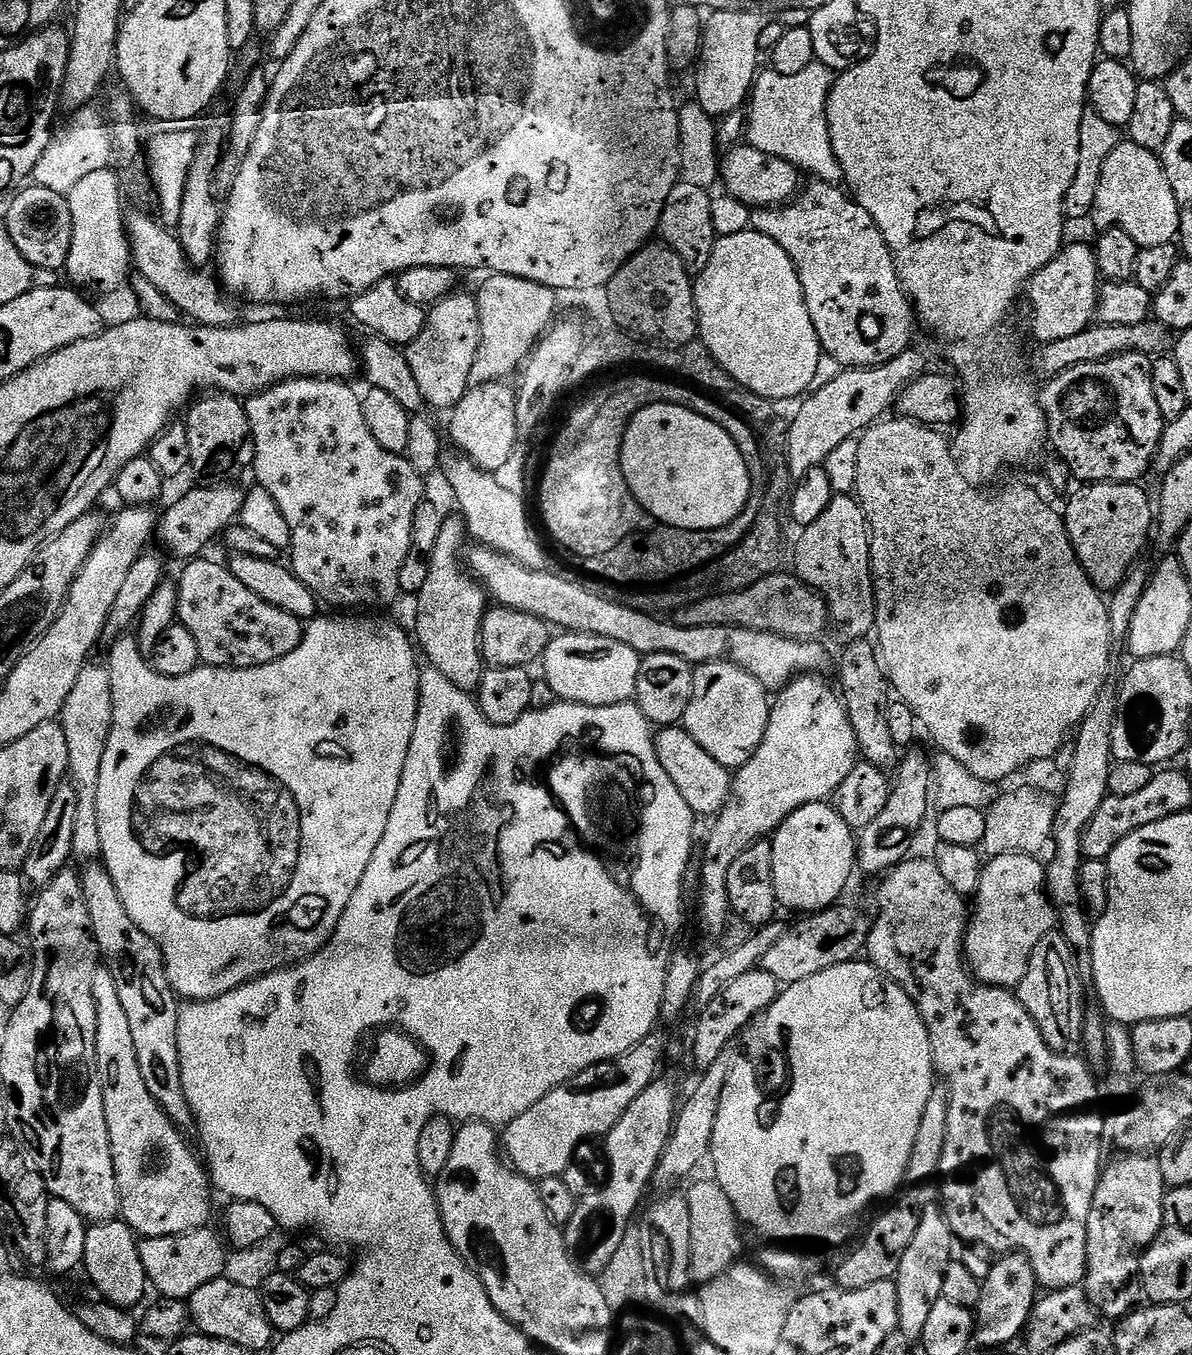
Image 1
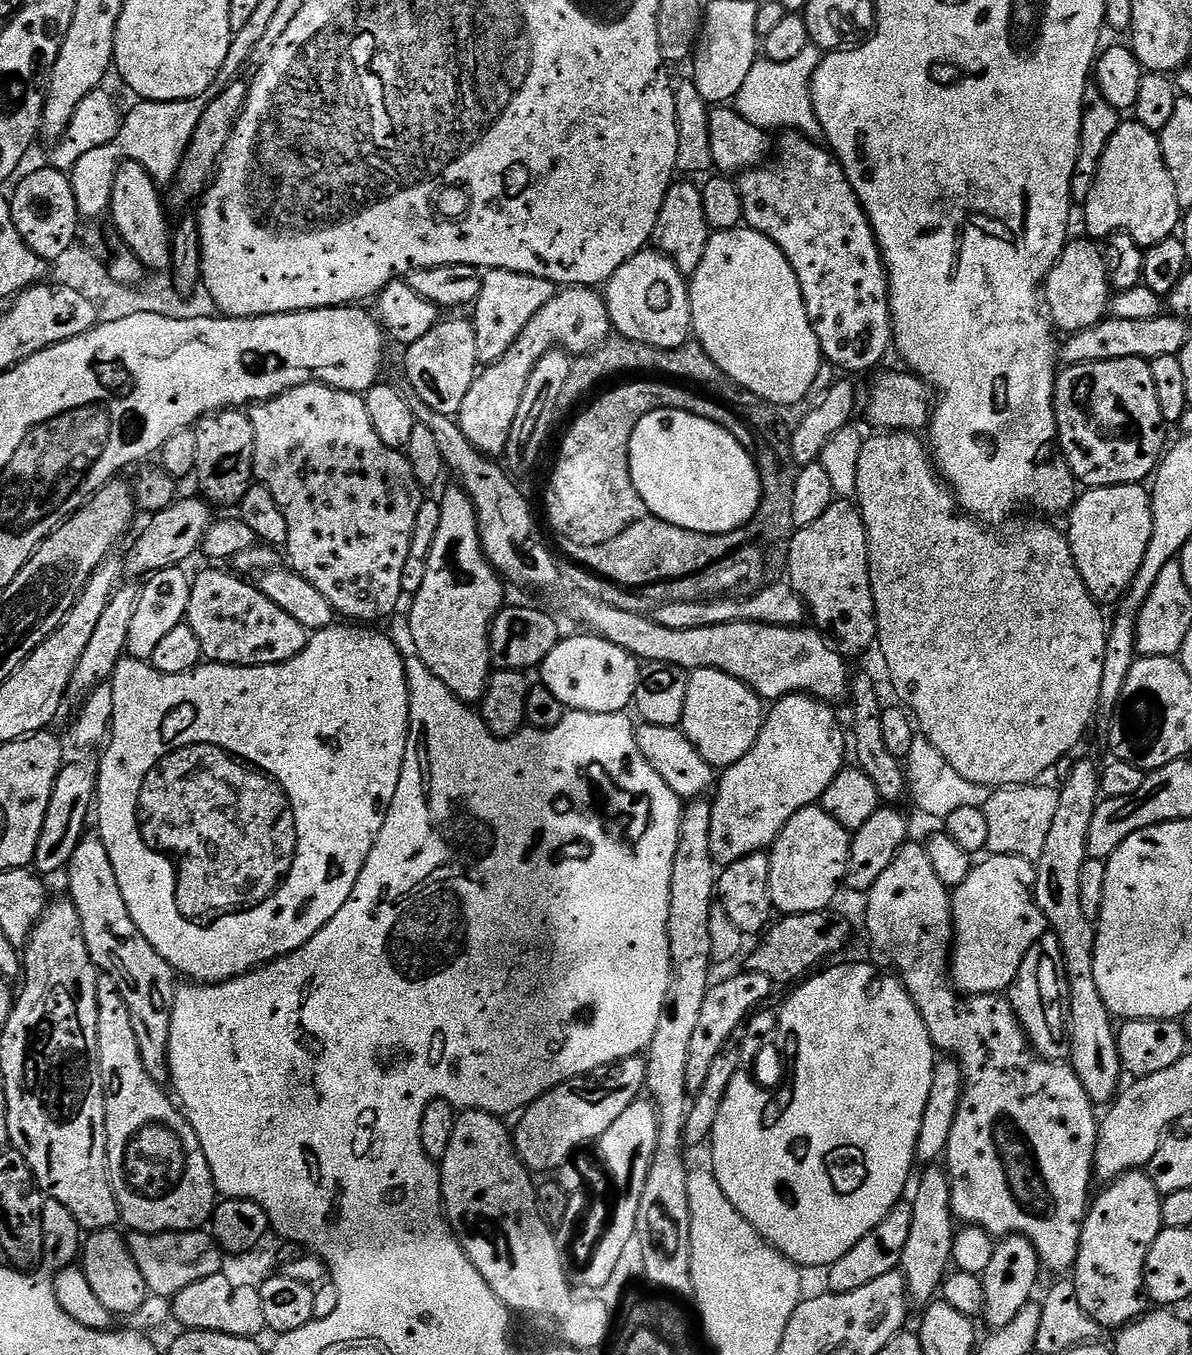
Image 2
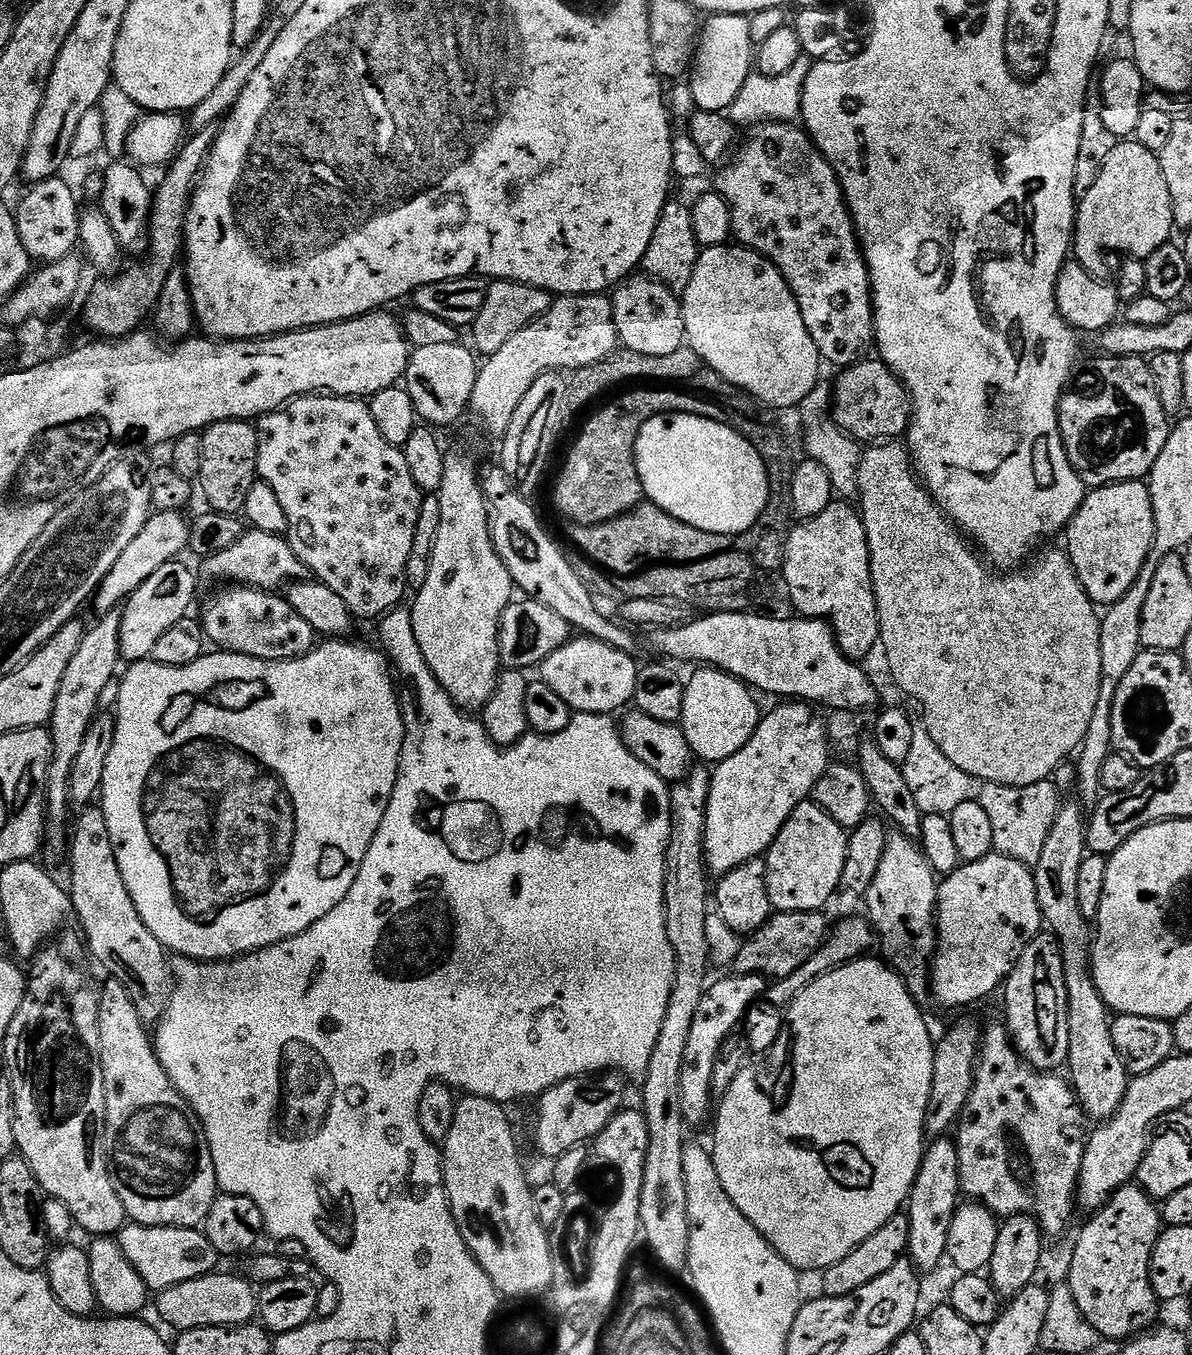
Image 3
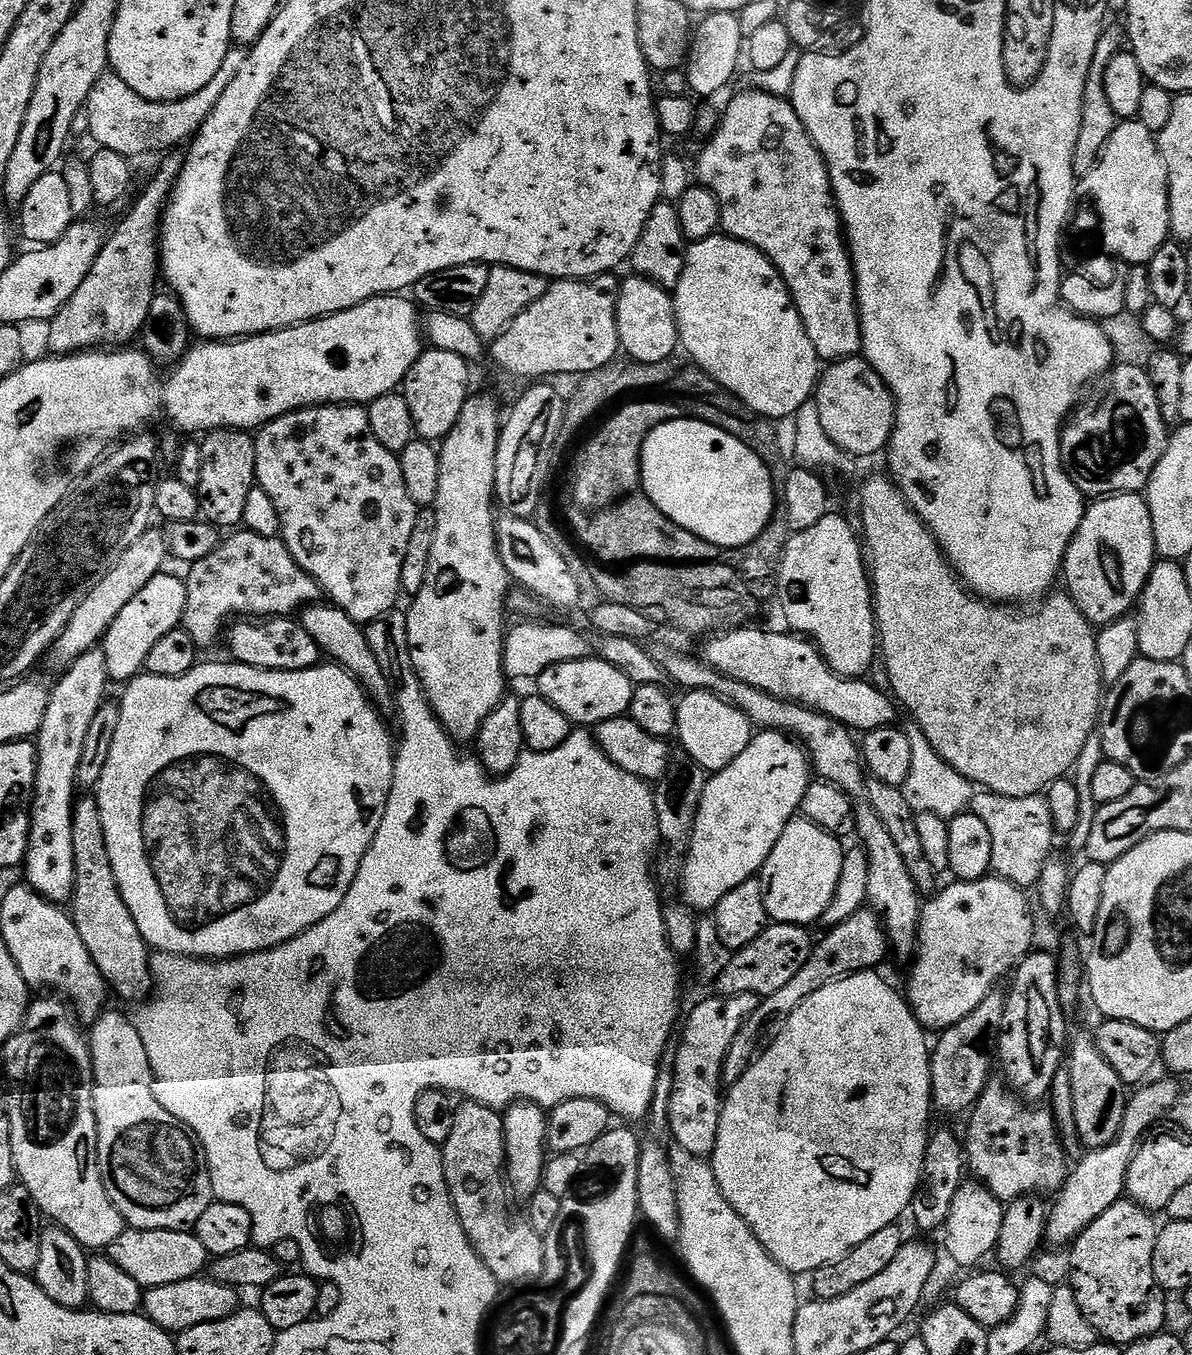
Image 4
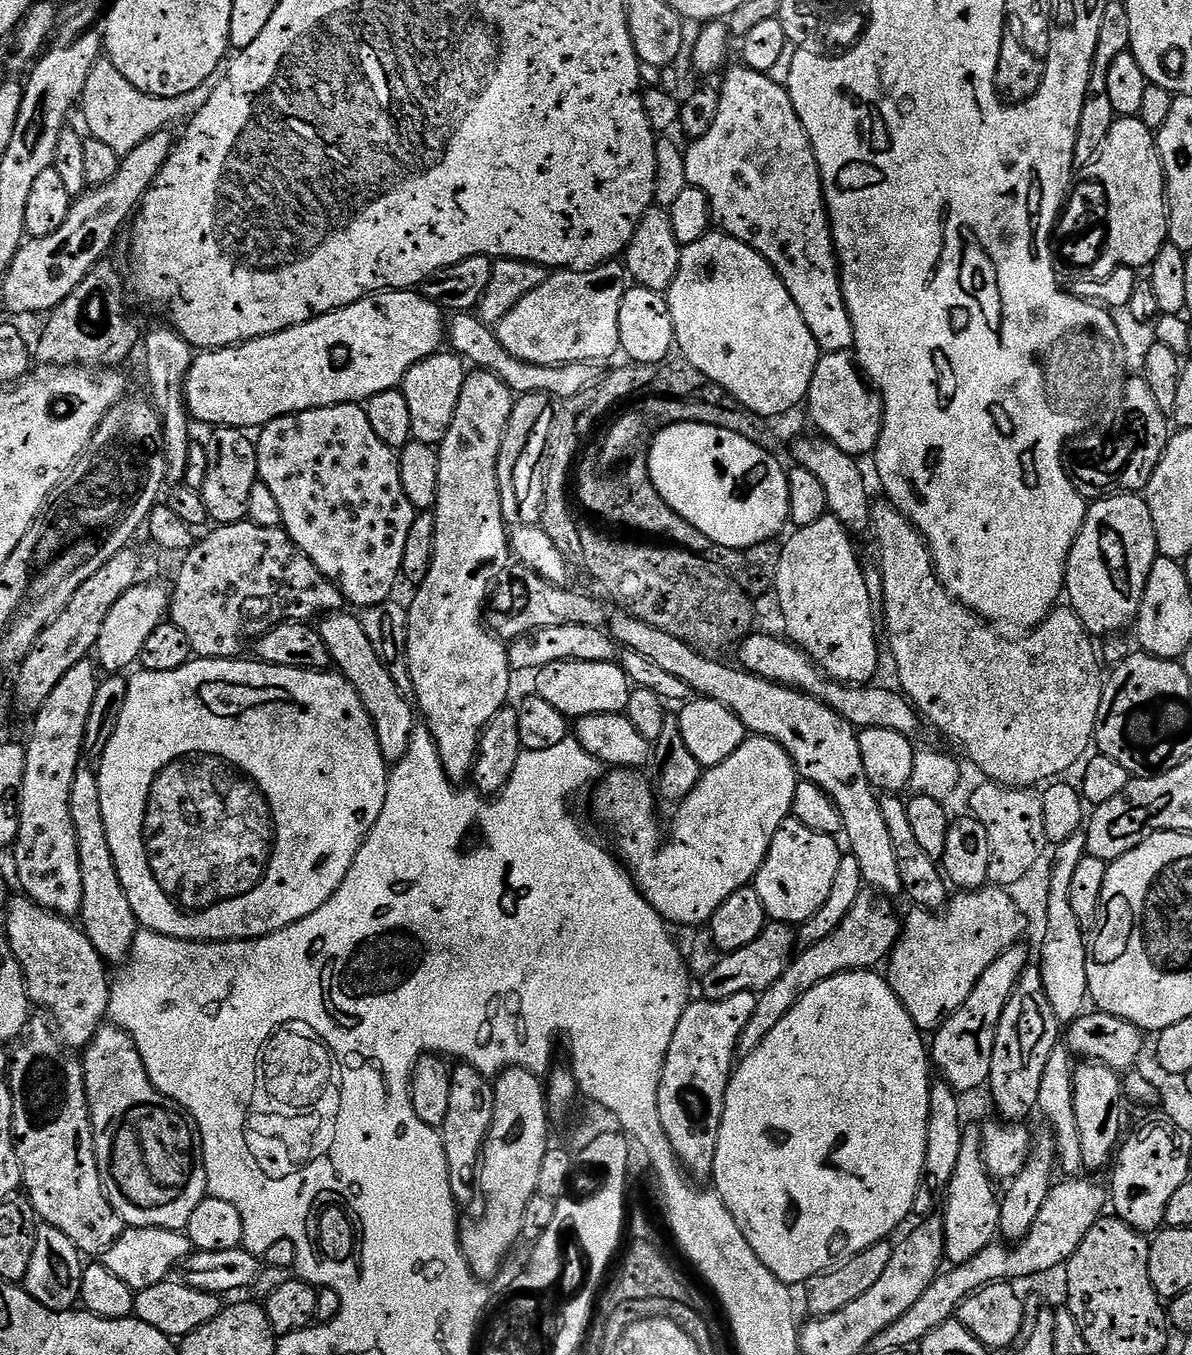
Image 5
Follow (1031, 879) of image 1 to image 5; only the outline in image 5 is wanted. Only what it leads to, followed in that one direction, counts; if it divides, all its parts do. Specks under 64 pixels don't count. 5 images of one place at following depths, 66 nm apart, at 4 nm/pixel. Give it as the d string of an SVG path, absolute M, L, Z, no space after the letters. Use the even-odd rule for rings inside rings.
M983 886L975 890L957 891L944 905L942 914L936 910L912 910L908 921L903 921L900 939L886 961L886 979L917 1028L941 1028L959 1010L962 1002L970 998L982 974L994 966L1003 952L1017 947L1025 939L1027 931L1027 918L1015 905L1013 893L1007 887Z

